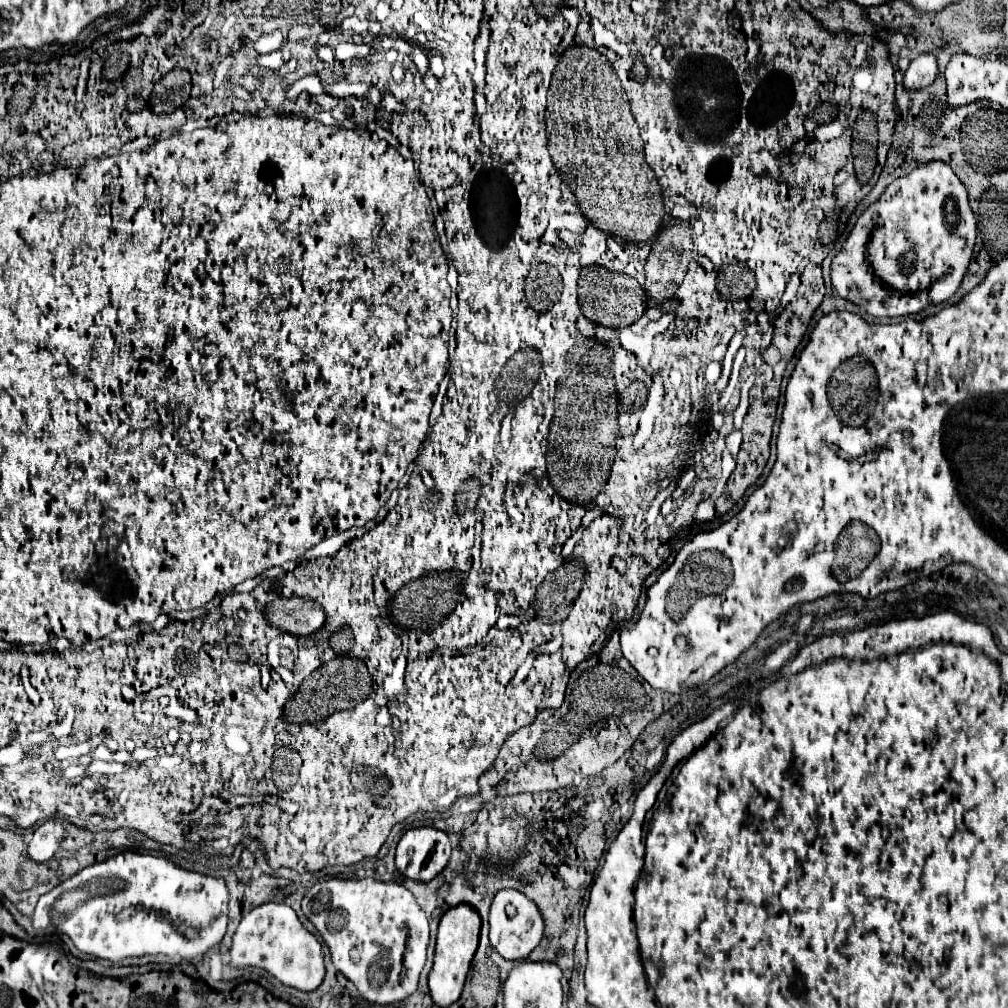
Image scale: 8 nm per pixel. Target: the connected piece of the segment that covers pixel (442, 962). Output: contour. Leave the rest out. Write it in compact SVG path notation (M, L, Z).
M467 903L451 907L441 917L439 933L437 933L437 947L435 947L435 961L433 961L433 969L429 973L429 993L439 1007L449 1007L451 1003L455 1003L459 999L463 983L467 979L471 959L477 951L479 929L481 929L481 917Z

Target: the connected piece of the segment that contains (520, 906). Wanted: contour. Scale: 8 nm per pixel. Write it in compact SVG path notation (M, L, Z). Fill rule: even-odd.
M503 889L495 895L489 913L489 941L497 953L509 961L523 961L545 937L545 919L539 907L527 899L523 893L513 889Z

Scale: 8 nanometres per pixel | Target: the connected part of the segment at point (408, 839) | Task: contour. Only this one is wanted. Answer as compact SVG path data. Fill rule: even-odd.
M433 827L409 829L397 843L395 865L413 881L431 881L449 861L449 837Z

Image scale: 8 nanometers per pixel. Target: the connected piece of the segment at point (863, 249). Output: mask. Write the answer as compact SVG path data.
M929 161L909 175L895 179L879 201L871 203L857 219L841 251L831 263L831 283L839 297L873 317L905 317L927 305L947 301L963 281L977 235L975 215L967 201L965 185L945 161Z

